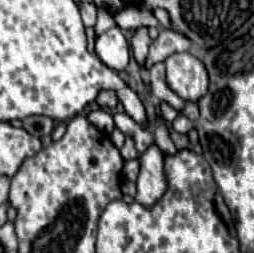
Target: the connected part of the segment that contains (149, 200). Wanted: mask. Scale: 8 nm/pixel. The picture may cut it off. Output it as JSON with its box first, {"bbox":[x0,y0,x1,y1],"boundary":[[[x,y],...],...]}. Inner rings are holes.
{"bbox":[133,143,167,205],"boundary":[[[153,143],[147,147],[145,153],[139,155],[139,161],[141,161],[141,169],[137,177],[137,193],[133,199],[141,205],[153,205],[161,199],[167,185],[163,175],[163,153]]]}

